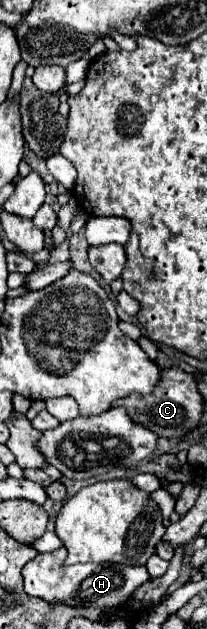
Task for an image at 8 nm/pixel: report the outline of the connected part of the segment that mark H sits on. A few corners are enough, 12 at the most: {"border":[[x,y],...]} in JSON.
{"border":[[66,548],[22,568],[50,604],[118,608],[150,580],[146,566],[64,564]]}

